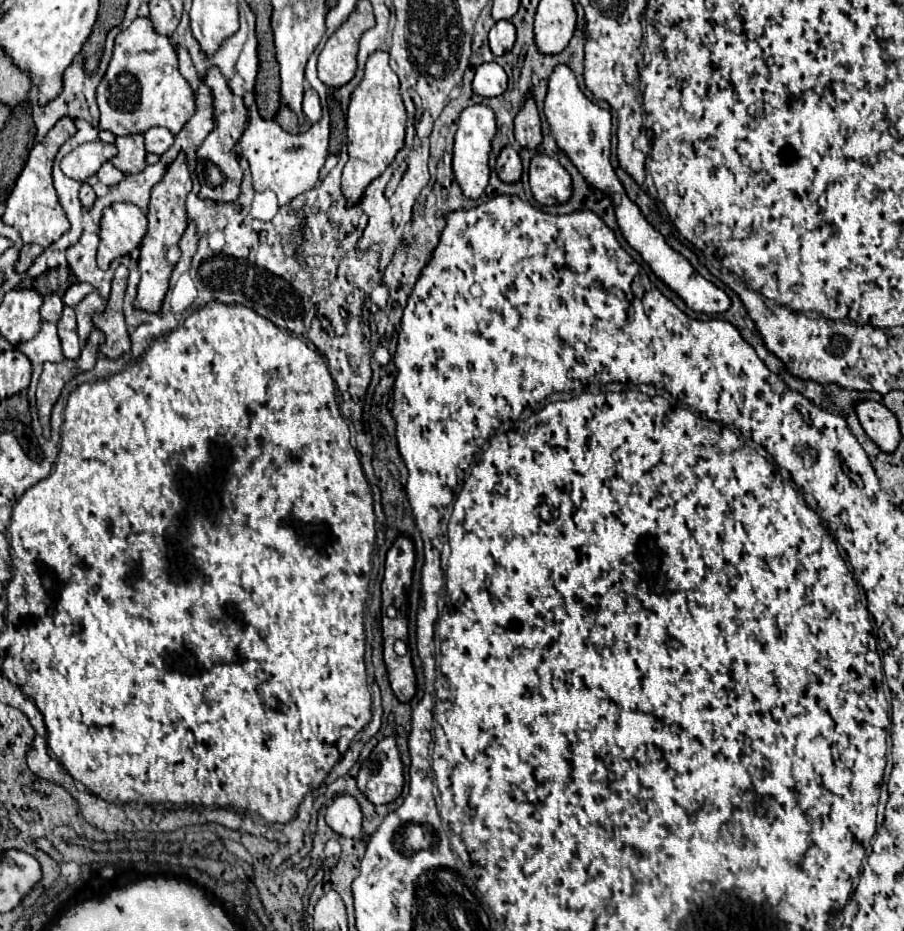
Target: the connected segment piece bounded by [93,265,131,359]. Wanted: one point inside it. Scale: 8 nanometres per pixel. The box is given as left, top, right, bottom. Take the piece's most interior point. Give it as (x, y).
(111, 322)

